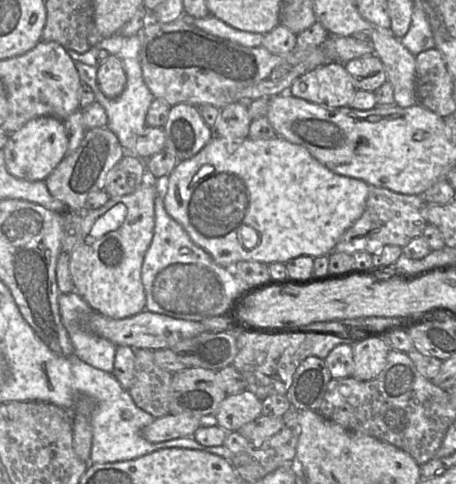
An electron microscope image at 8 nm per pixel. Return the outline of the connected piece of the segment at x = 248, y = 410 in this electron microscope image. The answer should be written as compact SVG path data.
M245 389L240 393L227 395L213 414L219 427L226 432L233 432L258 418L261 413L262 400Z

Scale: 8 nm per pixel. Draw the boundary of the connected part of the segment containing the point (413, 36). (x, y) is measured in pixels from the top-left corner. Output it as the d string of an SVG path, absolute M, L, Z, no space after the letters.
M414 5L410 27L399 40L414 56L435 48L432 30L421 6Z

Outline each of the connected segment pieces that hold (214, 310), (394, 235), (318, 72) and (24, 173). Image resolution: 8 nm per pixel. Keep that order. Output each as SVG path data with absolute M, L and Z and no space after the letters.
M159 184L155 197L154 236L144 256L141 279L146 295L146 310L176 319L201 322L205 318L220 316L232 297L248 284L232 268L217 264L209 253L197 246L185 229L165 210L163 197L165 184Z
M369 185L363 214L341 236L334 251L351 255L357 251L373 254L386 245L405 247L412 239L421 236L428 224L422 215L423 205L424 200L419 195L405 195Z
M328 62L312 71L306 72L294 80L288 93L294 97L299 97L326 107L348 106L354 98L357 89L351 80L351 76L346 71L344 64L340 62Z
M50 116L33 118L10 134L2 150L9 174L27 181L45 180L68 153L64 122Z

